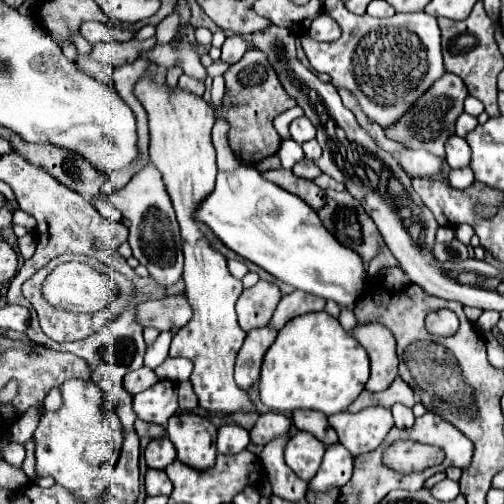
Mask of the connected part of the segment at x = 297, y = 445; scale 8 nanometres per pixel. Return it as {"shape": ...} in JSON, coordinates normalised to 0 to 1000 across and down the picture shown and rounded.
{"shape":[[[589,857],[581,869],[573,869],[565,913],[569,913],[569,925],[597,952],[613,956],[629,940],[645,893],[649,893],[645,881],[629,873],[621,861]]]}

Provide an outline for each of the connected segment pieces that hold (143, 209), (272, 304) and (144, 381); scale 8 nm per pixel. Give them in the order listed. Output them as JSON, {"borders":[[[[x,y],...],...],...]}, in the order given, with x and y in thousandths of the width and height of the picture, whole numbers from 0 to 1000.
{"borders":[[[[292,325],[284,337],[276,337],[260,353],[252,369],[232,377],[228,385],[204,385],[204,395],[224,405],[268,452],[268,460],[256,460],[256,484],[264,492],[264,508],[284,528],[292,528],[296,544],[315,563],[327,563],[327,567],[347,563],[363,544],[363,480],[359,480],[347,417],[327,381],[319,341],[308,329]]],[[[514,556],[502,571],[482,575],[482,583],[470,595],[474,647],[486,659],[502,651],[522,651],[530,635],[538,635],[538,623],[546,619],[554,595],[558,595],[554,571],[530,556]]],[[[284,726],[284,730],[276,730],[276,734],[260,738],[260,742],[252,742],[244,758],[248,758],[248,774],[268,786],[272,778],[292,774],[300,762],[312,762],[315,750],[312,750],[312,742],[308,742],[300,730]]]]}

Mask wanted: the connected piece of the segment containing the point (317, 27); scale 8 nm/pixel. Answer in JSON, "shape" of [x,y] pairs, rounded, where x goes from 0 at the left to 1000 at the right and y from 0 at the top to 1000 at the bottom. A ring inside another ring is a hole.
{"shape":[[[633,28],[633,36],[617,48],[613,56],[613,67],[617,75],[625,79],[637,79],[637,83],[657,83],[657,79],[669,79],[677,71],[677,60],[669,52],[669,44],[649,32],[649,28]]]}

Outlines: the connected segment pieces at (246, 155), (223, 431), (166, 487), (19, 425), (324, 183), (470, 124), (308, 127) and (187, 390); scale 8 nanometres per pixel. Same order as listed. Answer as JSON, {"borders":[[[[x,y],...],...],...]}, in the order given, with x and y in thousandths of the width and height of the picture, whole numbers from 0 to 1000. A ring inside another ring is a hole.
{"borders":[[[[494,95],[470,127],[454,131],[442,155],[450,179],[438,214],[427,218],[427,234],[442,234],[458,250],[450,274],[462,306],[478,321],[490,321],[494,329],[510,329],[518,317],[542,310],[554,298],[558,270],[542,254],[542,234],[554,222],[589,210],[589,202],[558,171],[542,131],[530,119],[530,107],[522,107],[510,95]]],[[[442,841],[431,865],[431,893],[438,901],[470,901],[494,881],[494,857],[474,841]]],[[[296,929],[288,940],[288,972],[292,972],[292,984],[315,984],[315,980],[335,984],[343,972],[343,960],[323,933]]],[[[62,810],[58,812],[26,845],[22,845],[22,877],[38,877],[38,881],[46,881],[46,877],[54,877],[62,865],[65,865],[65,857],[69,857],[69,849],[73,849],[73,841],[77,841],[77,829],[81,829],[83,815],[77,810]]],[[[637,345],[633,353],[625,353],[621,357],[633,373],[661,373],[661,377],[685,377],[685,365],[677,365],[677,361],[669,361],[669,357],[661,357],[657,349],[649,349],[649,345]]],[[[915,226],[911,238],[907,238],[907,250],[903,250],[903,266],[923,274],[938,254],[946,250],[946,234],[935,230],[935,226]]],[[[597,230],[597,234],[581,238],[577,250],[573,250],[573,258],[577,258],[577,274],[585,282],[593,282],[593,286],[625,274],[625,250],[617,246],[617,238],[609,230]]],[[[359,758],[355,762],[355,810],[367,817],[383,813],[391,806],[391,786],[383,778],[383,766],[375,758]]]]}

